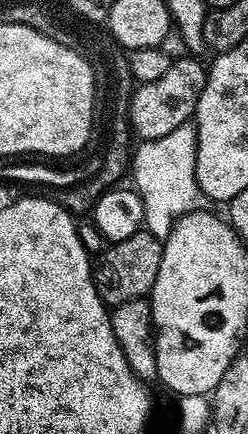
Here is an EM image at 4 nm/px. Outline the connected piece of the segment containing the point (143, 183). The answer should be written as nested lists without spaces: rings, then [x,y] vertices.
[[[184,123],[166,136],[141,141],[132,156],[134,189],[144,205],[143,225],[158,239],[165,239],[179,218],[197,209],[201,201],[200,185],[196,179],[197,138],[195,127]]]

